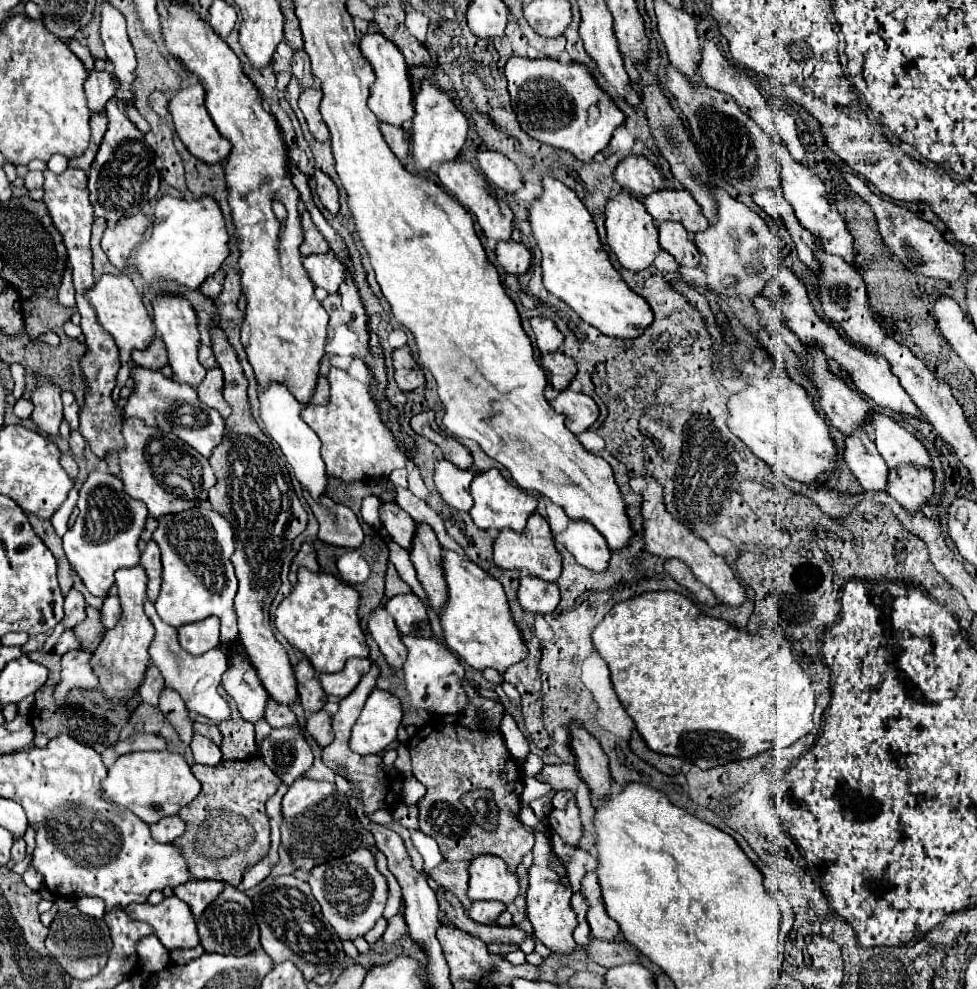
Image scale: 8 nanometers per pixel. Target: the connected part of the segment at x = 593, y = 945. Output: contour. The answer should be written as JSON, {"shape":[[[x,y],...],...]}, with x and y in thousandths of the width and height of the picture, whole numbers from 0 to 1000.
{"shape":[[[637,942],[628,950],[612,950],[604,946],[604,952],[600,957],[590,957],[590,961],[598,961],[606,973],[618,979],[626,979],[637,973],[655,975],[655,963],[639,948]]]}

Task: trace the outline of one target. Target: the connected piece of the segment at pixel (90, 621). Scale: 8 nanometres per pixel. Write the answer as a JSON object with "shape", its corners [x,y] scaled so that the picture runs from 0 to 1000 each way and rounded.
{"shape":[[[88,611],[88,625],[76,635],[76,643],[82,649],[82,657],[96,659],[106,641],[108,641],[108,635],[104,633],[104,619]]]}

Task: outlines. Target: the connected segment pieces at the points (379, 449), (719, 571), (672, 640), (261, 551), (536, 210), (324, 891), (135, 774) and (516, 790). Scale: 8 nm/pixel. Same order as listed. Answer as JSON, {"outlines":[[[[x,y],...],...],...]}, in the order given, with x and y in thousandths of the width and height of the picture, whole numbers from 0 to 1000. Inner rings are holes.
{"outlines":[[[[338,372],[338,404],[334,411],[313,411],[309,415],[311,427],[330,445],[330,465],[334,477],[352,487],[356,485],[395,485],[405,473],[414,473],[416,461],[407,455],[401,437],[389,425],[389,415],[383,408],[377,390],[358,382],[356,376]]],[[[661,483],[661,497],[659,497],[659,510],[657,510],[657,520],[659,520],[659,550],[661,550],[661,556],[669,562],[676,562],[680,566],[686,566],[686,564],[694,564],[698,566],[706,576],[708,580],[712,582],[714,588],[723,590],[733,607],[737,611],[743,611],[743,613],[759,613],[764,609],[764,595],[757,590],[757,584],[751,580],[751,576],[743,570],[743,564],[741,562],[735,562],[731,560],[731,556],[714,542],[710,542],[702,532],[698,532],[694,526],[690,526],[682,514],[680,514],[680,508],[678,508],[678,491],[669,485],[669,483]]],[[[682,597],[682,599],[661,599],[657,603],[649,603],[647,607],[631,611],[620,621],[620,625],[608,635],[606,651],[612,657],[612,661],[620,667],[620,671],[624,675],[624,681],[626,681],[628,698],[631,698],[639,718],[647,724],[647,728],[651,732],[651,738],[657,742],[657,746],[663,752],[663,756],[673,760],[673,762],[694,764],[694,766],[704,768],[708,772],[710,770],[719,770],[719,777],[723,779],[723,770],[727,770],[727,762],[723,762],[723,758],[719,758],[719,754],[714,754],[714,750],[702,750],[702,746],[710,746],[710,742],[739,742],[739,746],[747,748],[747,770],[753,770],[753,768],[770,766],[770,764],[774,764],[774,762],[778,762],[778,760],[782,760],[786,756],[792,756],[792,754],[805,756],[805,754],[813,752],[817,746],[825,744],[831,738],[831,734],[833,734],[831,732],[833,700],[829,696],[829,686],[819,675],[819,671],[813,667],[807,647],[805,645],[802,647],[798,647],[798,645],[796,647],[784,647],[780,643],[772,643],[772,641],[753,637],[743,627],[721,623],[716,619],[716,615],[708,607],[698,603],[698,601],[692,601],[692,599],[686,599],[686,597]]],[[[217,332],[215,340],[219,360],[229,376],[229,402],[237,411],[237,419],[231,423],[231,441],[227,449],[219,453],[215,461],[215,471],[221,477],[221,489],[213,497],[213,506],[221,518],[231,522],[240,536],[242,558],[237,560],[237,570],[246,590],[240,615],[244,621],[248,651],[278,708],[299,714],[307,704],[295,661],[276,635],[274,617],[287,595],[287,566],[297,558],[301,544],[313,536],[313,516],[299,493],[293,465],[282,459],[278,445],[268,439],[256,421],[256,408],[252,402],[254,386],[237,350],[223,332]]],[[[563,178],[555,180],[555,196],[540,208],[540,224],[555,255],[559,293],[579,305],[598,326],[631,342],[651,342],[667,328],[669,317],[663,305],[649,297],[626,271],[604,214],[581,188]]],[[[366,857],[356,866],[323,876],[315,886],[315,894],[319,898],[319,906],[330,918],[332,928],[340,934],[348,950],[362,952],[366,946],[375,946],[385,930],[393,926],[397,896],[395,888],[385,880],[383,866],[377,861],[377,857]]],[[[135,760],[123,764],[113,777],[104,791],[108,807],[121,815],[137,821],[145,831],[160,833],[162,829],[182,823],[205,803],[205,791],[197,785],[194,775],[186,762],[180,760]]],[[[442,730],[430,736],[416,754],[422,764],[422,783],[436,795],[436,803],[426,813],[430,819],[430,839],[448,851],[454,870],[481,872],[489,863],[506,863],[528,880],[534,868],[545,859],[547,843],[528,827],[530,807],[536,797],[536,779],[534,772],[518,758],[516,746],[506,740],[489,740],[477,738],[469,732]],[[487,797],[497,797],[506,803],[504,809],[510,815],[510,831],[506,837],[493,837],[481,827],[473,831],[471,805]]]]}

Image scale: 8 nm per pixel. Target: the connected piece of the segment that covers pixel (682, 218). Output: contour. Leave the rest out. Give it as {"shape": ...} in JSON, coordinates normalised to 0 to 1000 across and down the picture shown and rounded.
{"shape":[[[673,192],[661,198],[657,204],[671,224],[696,224],[708,237],[714,235],[714,226],[725,226],[704,192]]]}

